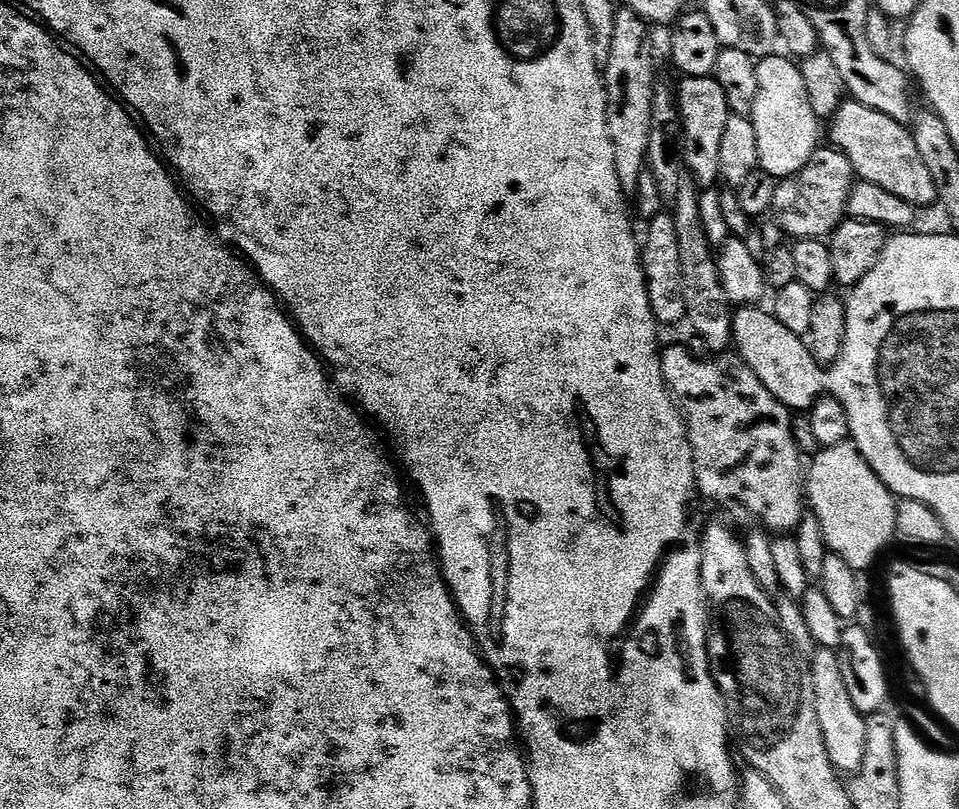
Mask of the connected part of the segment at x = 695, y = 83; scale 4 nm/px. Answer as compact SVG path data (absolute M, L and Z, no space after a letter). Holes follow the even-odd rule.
M685 76L679 81L679 125L682 129L682 163L701 189L713 187L721 179L718 157L722 133L729 118L726 93L712 76ZM684 148L684 152L683 152Z

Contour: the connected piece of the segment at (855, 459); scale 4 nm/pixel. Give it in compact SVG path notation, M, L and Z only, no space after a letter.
M845 442L829 448L820 448L813 458L812 465L806 468L806 500L810 511L822 522L822 534L829 549L841 556L851 568L863 570L876 560L876 555L896 536L897 497L880 481L878 474L862 458L855 444Z

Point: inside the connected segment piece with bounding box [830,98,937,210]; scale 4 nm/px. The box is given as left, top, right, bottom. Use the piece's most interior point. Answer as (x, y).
(880, 150)

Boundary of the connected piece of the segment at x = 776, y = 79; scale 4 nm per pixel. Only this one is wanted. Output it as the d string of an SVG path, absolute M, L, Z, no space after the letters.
M768 56L757 63L758 98L750 113L754 134L758 134L760 167L777 178L793 176L804 169L821 143L822 128L822 121L814 114L814 106L810 106L810 94L806 94L799 63L784 56Z

